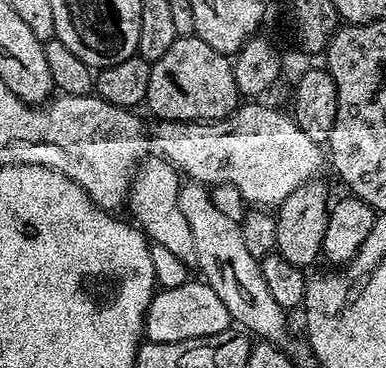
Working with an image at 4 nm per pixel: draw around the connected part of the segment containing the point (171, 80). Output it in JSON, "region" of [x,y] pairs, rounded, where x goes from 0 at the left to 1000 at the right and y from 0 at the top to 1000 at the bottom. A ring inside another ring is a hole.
{"region":[[[461,101],[448,128],[394,174],[376,285],[415,329],[567,329],[593,315],[622,274],[601,158],[552,139],[516,101]]]}

